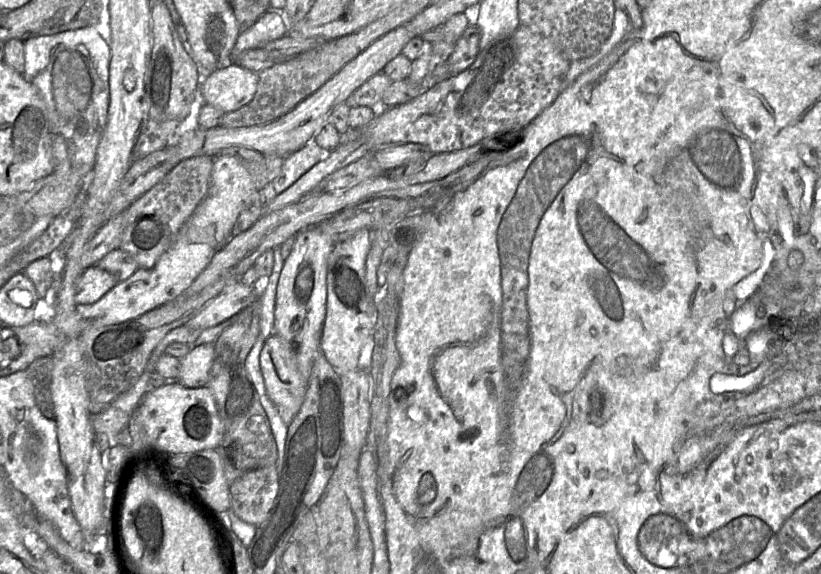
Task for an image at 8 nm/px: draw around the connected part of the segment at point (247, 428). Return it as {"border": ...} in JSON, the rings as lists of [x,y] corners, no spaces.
{"border":[[[257,298],[241,310],[237,319],[215,340],[214,360],[206,384],[214,396],[223,421],[224,435],[217,448],[224,476],[229,484],[247,471],[275,465],[278,458],[277,445],[268,416],[245,369],[245,359],[259,334],[259,321]]]}

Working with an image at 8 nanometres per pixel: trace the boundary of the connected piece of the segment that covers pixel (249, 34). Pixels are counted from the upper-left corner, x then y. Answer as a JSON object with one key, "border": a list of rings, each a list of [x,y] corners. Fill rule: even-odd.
{"border":[[[269,9],[250,28],[239,32],[236,43],[232,49],[232,59],[242,52],[263,46],[282,38],[287,34],[290,25],[284,20],[283,10]]]}

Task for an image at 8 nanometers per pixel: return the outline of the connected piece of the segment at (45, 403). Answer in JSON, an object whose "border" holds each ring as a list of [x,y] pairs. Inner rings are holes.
{"border":[[[44,356],[38,358],[26,370],[31,375],[34,397],[38,408],[46,418],[55,420],[55,410],[51,395],[53,357]]]}

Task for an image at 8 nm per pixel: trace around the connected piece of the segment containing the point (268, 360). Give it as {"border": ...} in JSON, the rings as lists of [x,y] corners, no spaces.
{"border":[[[271,334],[262,347],[260,367],[267,394],[277,408],[282,420],[289,425],[299,412],[308,387],[308,378],[305,378],[298,369],[296,353],[291,344],[280,336]]]}

